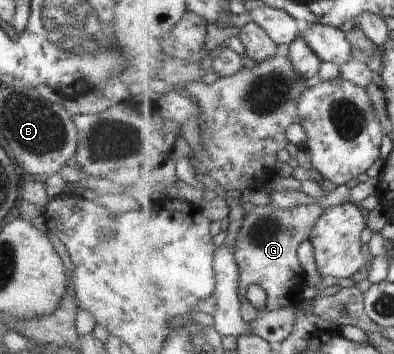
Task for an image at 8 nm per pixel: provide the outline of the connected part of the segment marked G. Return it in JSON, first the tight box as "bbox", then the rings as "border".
{"bbox":[235,202,326,322],"border":[[[314,202],[310,205],[296,206],[289,210],[281,210],[276,206],[258,206],[245,217],[245,222],[237,235],[235,256],[241,269],[241,298],[243,299],[243,316],[248,322],[255,322],[262,311],[250,302],[248,288],[258,284],[267,292],[268,304],[265,310],[275,311],[288,306],[299,306],[304,302],[304,292],[308,287],[306,270],[300,264],[298,248],[310,240],[313,229],[326,214],[324,204]]]}

